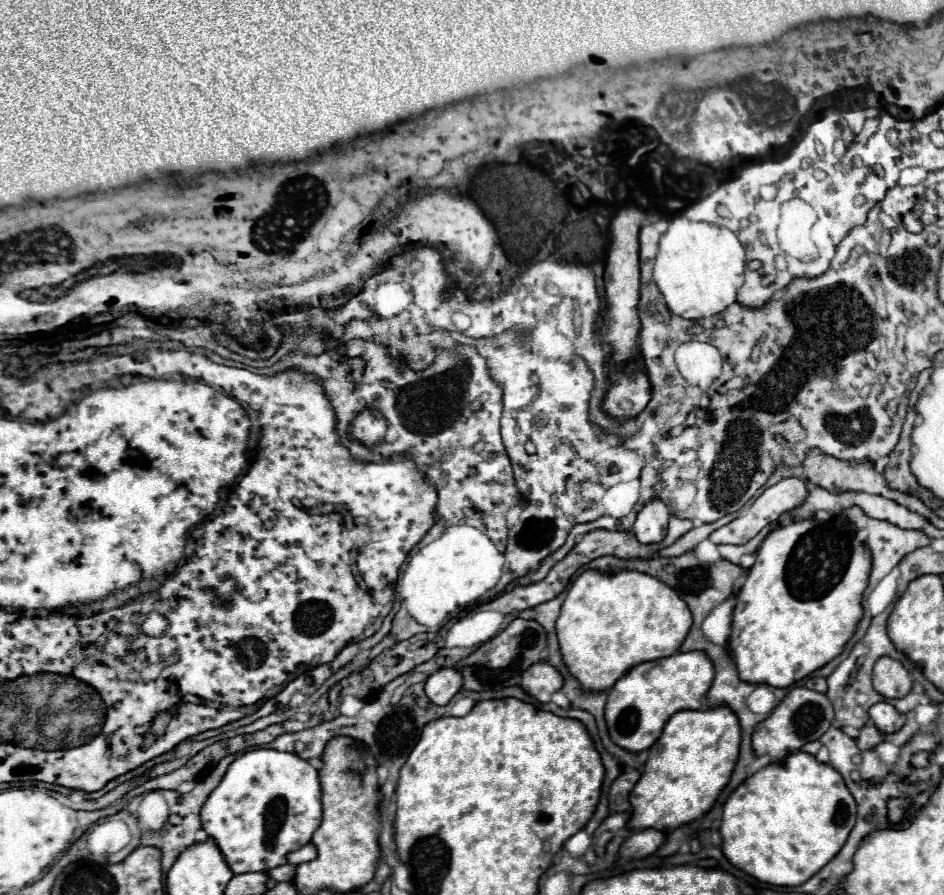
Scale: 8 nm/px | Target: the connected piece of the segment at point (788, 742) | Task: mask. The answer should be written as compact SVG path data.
M792 688L774 708L774 712L756 726L756 732L752 734L754 756L768 756L774 764L782 764L792 752L798 752L804 744L820 740L820 736L832 726L832 720L834 710L824 694L808 688Z

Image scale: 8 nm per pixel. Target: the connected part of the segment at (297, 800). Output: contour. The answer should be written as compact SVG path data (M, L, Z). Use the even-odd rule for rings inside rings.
M270 748L250 750L230 764L220 786L204 802L200 820L202 830L206 830L206 834L216 842L234 874L270 872L278 866L284 866L290 852L308 844L322 822L322 788L318 770L290 752L278 752Z

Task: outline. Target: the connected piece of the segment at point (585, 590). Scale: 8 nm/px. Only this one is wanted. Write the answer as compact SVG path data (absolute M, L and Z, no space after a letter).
M586 570L572 582L566 594L556 634L562 662L580 682L580 688L584 692L608 692L636 664L676 654L690 626L692 614L688 606L660 580L630 570L614 576Z

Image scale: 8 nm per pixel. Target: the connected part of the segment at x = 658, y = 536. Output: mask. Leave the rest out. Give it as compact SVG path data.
M654 498L640 510L632 530L640 544L658 544L666 536L668 520L670 520L668 508L658 498Z

